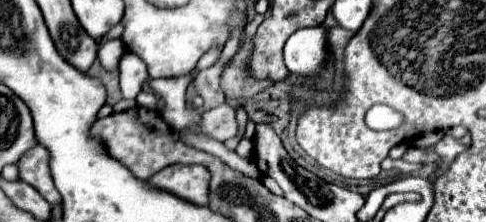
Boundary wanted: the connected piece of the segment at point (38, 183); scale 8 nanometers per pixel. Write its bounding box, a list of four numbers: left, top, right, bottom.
[18,146,62,206]

